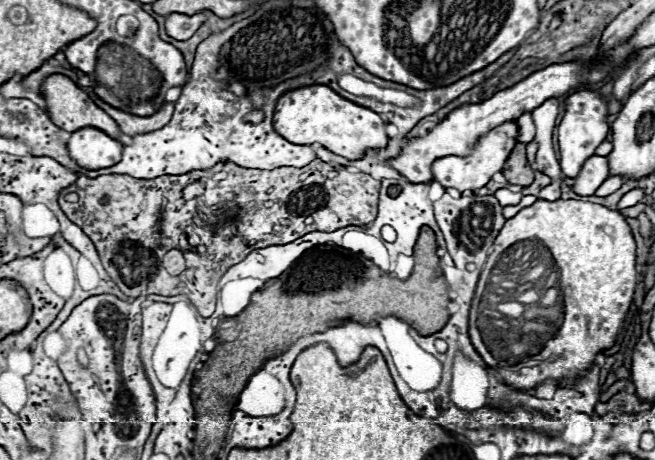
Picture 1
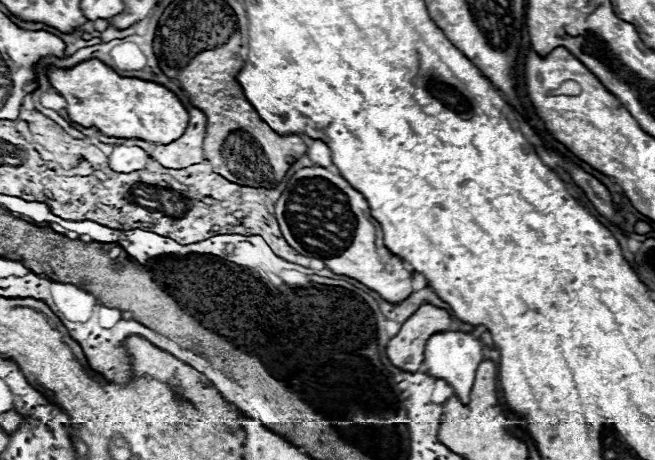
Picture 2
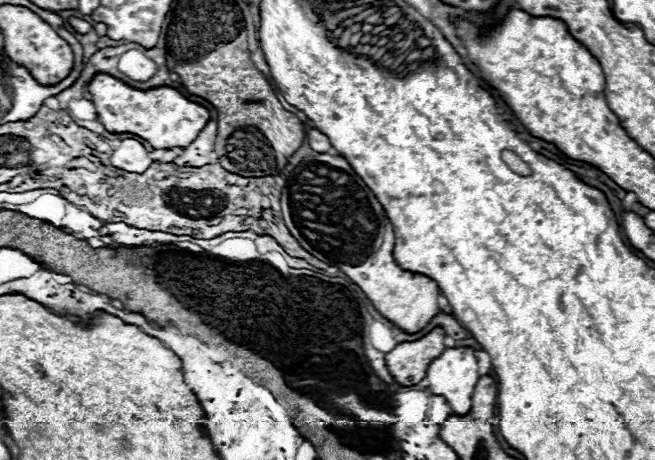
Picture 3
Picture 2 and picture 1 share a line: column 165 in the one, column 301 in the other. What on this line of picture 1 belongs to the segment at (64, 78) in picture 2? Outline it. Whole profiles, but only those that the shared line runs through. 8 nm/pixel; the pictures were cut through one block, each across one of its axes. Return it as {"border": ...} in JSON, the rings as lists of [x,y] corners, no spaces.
{"border":[[[324,84],[302,86],[296,90],[284,92],[278,98],[274,106],[274,116],[272,116],[272,126],[276,134],[286,138],[288,142],[294,142],[294,144],[318,142],[324,148],[348,160],[360,158],[366,150],[386,148],[388,136],[384,132],[384,124],[386,122],[376,112],[338,96],[332,88]]]}

